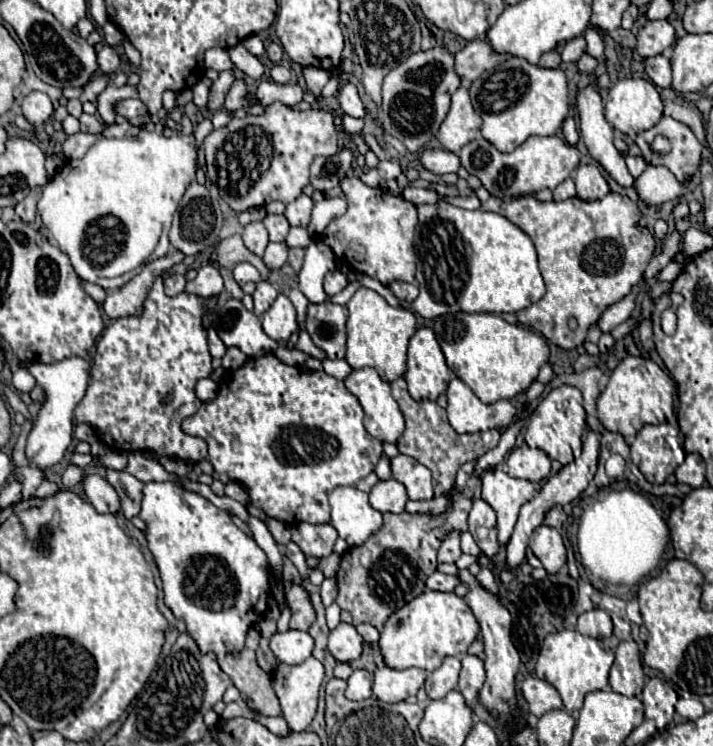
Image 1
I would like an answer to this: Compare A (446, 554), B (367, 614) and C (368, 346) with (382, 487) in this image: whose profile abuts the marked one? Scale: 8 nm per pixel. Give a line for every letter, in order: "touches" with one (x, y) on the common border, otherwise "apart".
A: apart
B: touches (393, 512)
C: apart

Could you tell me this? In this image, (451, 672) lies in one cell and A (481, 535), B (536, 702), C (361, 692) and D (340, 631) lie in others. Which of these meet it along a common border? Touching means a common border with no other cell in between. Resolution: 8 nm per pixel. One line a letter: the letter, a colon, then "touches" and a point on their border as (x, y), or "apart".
A: apart
B: apart
C: apart
D: apart

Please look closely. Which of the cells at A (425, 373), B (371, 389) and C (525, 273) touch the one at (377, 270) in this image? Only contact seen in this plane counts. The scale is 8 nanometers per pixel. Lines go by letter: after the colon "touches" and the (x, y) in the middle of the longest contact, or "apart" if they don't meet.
A: apart
B: apart
C: touches (414, 243)

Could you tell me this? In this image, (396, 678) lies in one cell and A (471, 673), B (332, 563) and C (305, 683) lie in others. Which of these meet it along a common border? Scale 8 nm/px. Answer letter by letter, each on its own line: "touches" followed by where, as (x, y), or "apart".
A: apart
B: apart
C: apart

